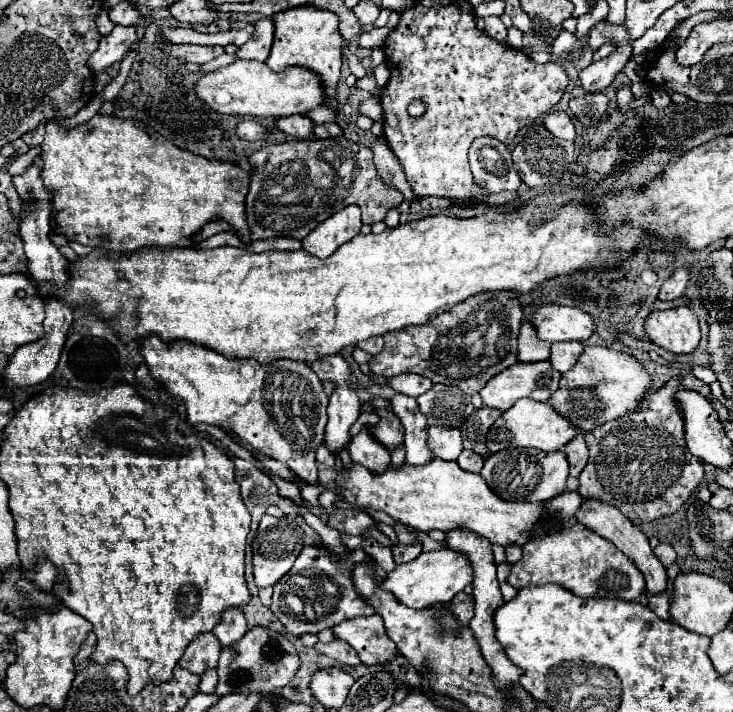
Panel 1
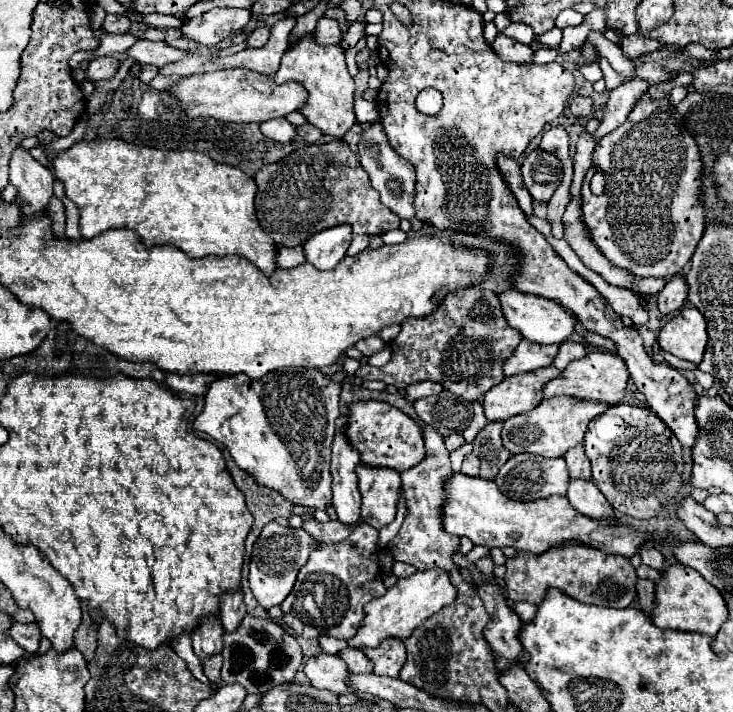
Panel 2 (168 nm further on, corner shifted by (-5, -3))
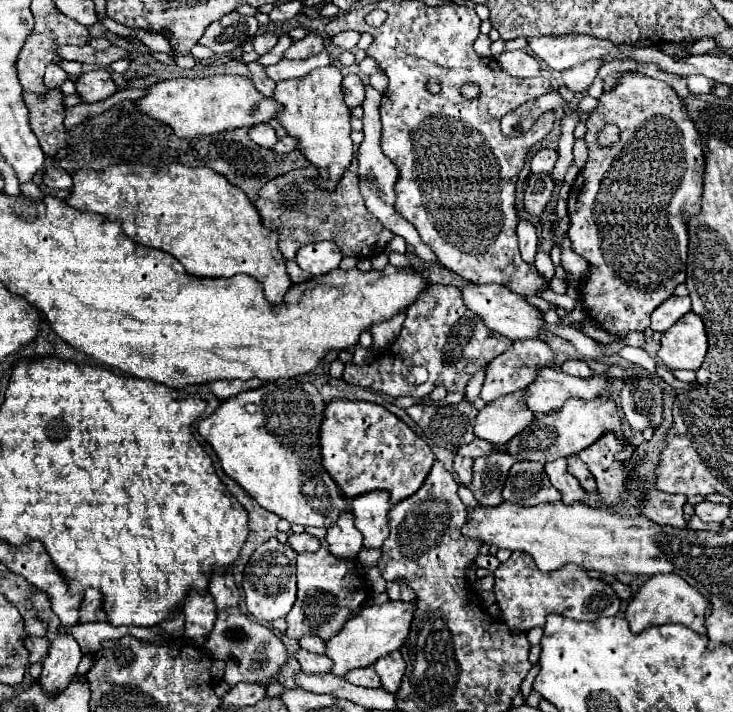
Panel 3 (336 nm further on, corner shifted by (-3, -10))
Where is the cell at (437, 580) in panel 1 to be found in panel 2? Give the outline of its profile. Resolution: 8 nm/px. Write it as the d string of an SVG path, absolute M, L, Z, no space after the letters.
M417 571L411 577L399 579L383 597L373 599L363 607L363 621L357 627L357 633L347 640L349 647L363 649L363 647L379 647L379 643L387 637L395 639L407 639L411 635L413 627L417 627L427 615L433 615L439 611L439 607L445 607L447 603L455 601L455 587L451 587L451 579L447 579L447 571Z

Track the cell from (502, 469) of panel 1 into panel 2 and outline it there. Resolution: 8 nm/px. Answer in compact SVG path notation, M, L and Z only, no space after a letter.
M521 453L521 455L509 457L509 461L501 467L495 483L497 483L499 491L513 501L535 501L535 499L549 497L549 495L565 495L567 479L569 479L569 471L561 457L545 459L539 455Z

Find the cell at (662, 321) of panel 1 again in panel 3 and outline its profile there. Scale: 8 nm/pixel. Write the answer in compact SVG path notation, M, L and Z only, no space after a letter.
M689 312L663 334L657 356L669 370L699 370L705 352L705 326L697 314Z

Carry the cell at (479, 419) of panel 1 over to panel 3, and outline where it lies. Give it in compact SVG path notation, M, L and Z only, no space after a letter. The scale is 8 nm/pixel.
M491 450L489 454L475 460L473 482L469 488L479 504L497 506L503 500L501 490L513 464L515 458L501 450Z

